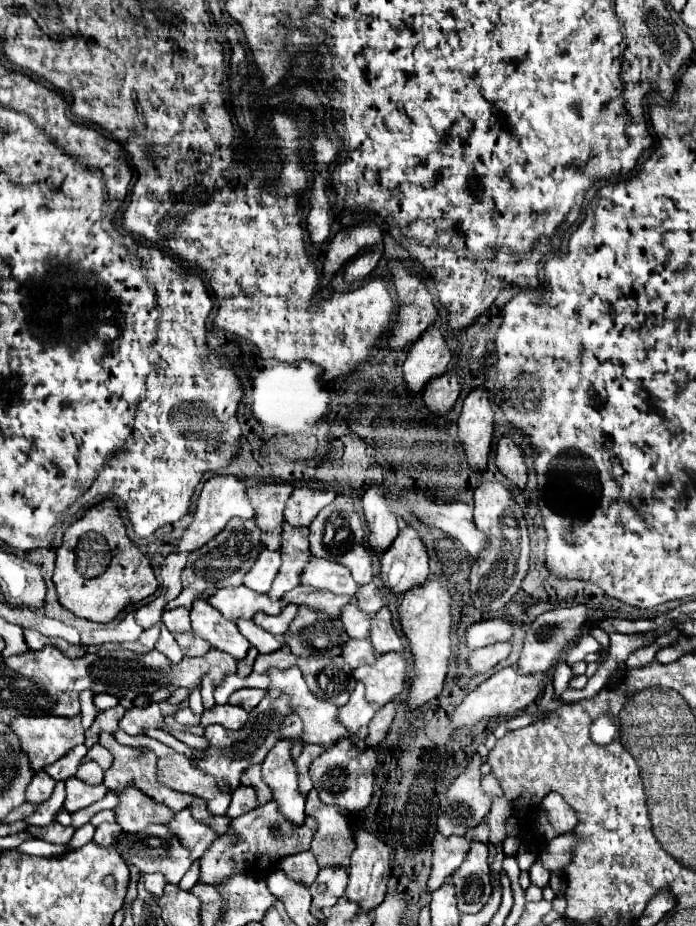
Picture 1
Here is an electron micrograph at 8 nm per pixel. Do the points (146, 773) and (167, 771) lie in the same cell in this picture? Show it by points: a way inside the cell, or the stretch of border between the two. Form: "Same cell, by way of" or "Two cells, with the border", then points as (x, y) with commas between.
Two cells, with the border (149, 751), (153, 751), (157, 758), (158, 782), (170, 787), (172, 790), (191, 794), (192, 796), (199, 796), (206, 801), (206, 806)

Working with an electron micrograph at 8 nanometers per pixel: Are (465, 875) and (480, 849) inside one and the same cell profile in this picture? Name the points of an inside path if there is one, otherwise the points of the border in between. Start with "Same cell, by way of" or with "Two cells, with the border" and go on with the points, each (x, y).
Same cell, by way of (476, 864)

